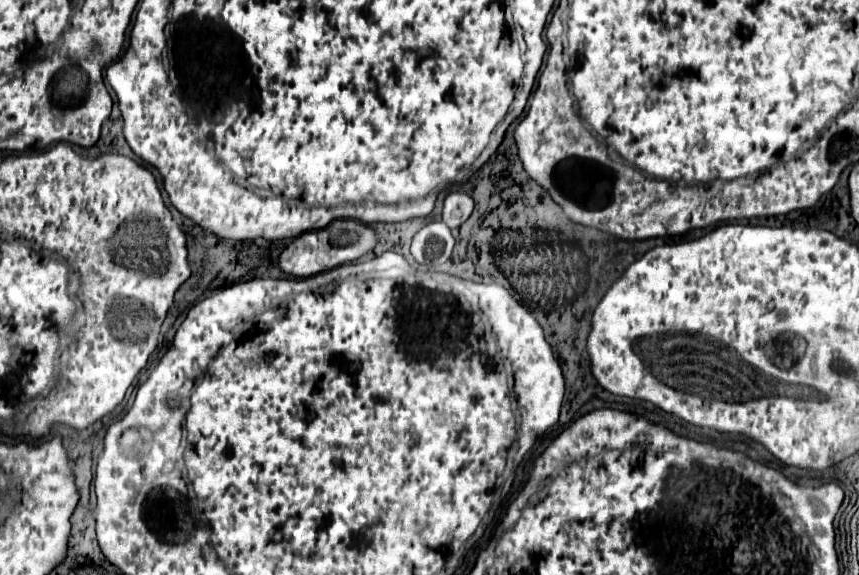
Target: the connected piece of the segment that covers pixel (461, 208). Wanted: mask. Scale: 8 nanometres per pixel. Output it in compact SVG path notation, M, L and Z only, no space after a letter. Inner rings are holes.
M449 192L445 198L445 208L443 208L443 222L449 228L461 226L473 212L475 202L469 194L465 192Z

